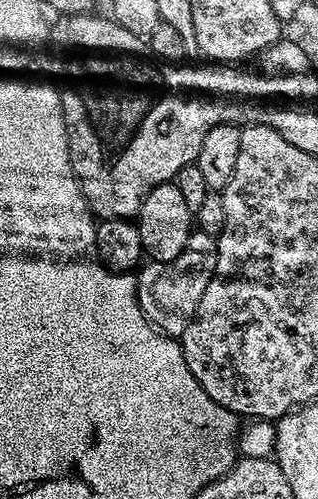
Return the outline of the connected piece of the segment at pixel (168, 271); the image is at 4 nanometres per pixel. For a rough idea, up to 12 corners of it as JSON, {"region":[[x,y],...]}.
{"region":[[195,229],[176,260],[137,271],[138,303],[181,339],[216,272],[217,237]]}

